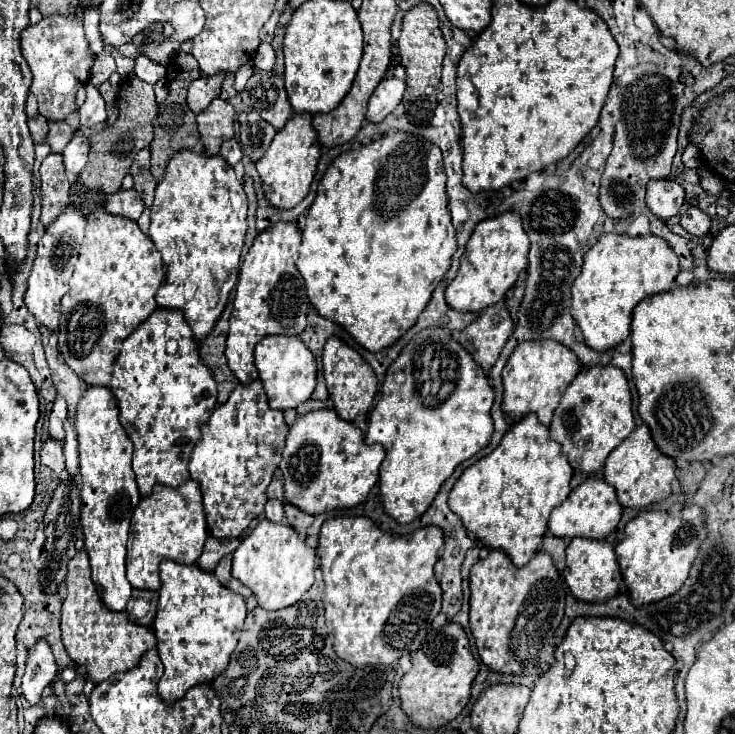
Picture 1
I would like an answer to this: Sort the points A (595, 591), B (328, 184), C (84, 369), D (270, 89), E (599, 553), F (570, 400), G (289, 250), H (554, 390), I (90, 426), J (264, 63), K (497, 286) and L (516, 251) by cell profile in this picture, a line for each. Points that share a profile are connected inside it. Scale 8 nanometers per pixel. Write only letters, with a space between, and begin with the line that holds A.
A E
B
C
D
F
G
H
I
J
K L

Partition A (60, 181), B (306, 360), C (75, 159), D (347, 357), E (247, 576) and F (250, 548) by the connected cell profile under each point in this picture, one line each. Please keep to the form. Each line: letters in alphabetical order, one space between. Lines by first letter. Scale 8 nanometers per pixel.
A
B
C
D
E F

